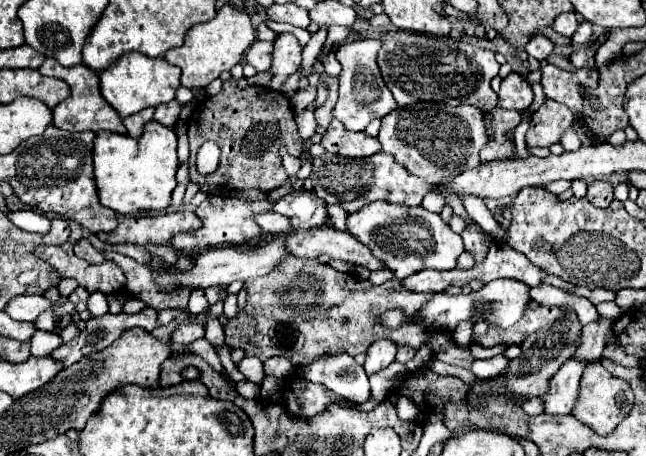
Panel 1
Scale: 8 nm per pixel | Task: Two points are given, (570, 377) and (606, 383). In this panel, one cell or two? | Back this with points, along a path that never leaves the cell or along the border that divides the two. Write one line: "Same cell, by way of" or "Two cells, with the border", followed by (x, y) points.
Two cells, with the border (571, 413), (579, 394), (584, 370), (589, 363)

